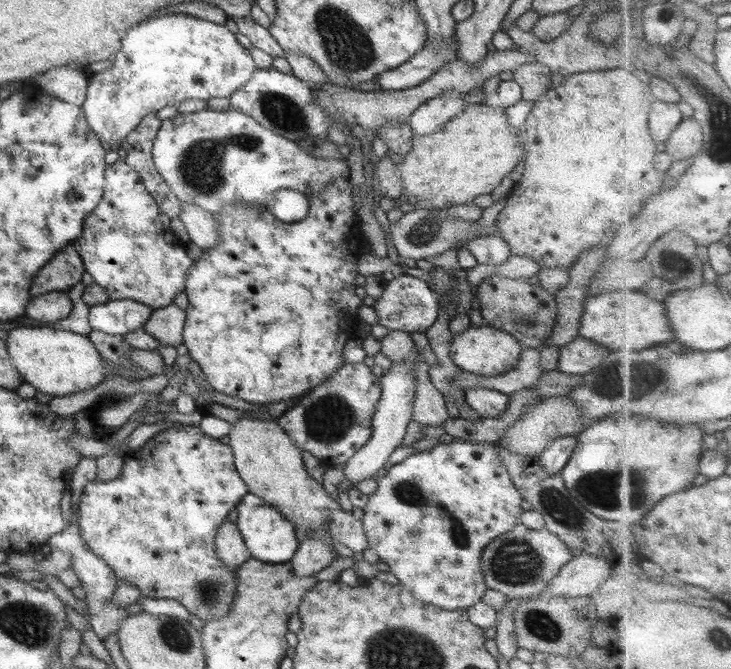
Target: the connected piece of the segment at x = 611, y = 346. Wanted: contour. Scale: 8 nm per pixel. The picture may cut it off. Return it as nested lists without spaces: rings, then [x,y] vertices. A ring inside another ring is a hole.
[[[643,289],[604,292],[587,298],[580,317],[579,336],[594,340],[610,351],[643,351],[678,338],[668,306]]]

